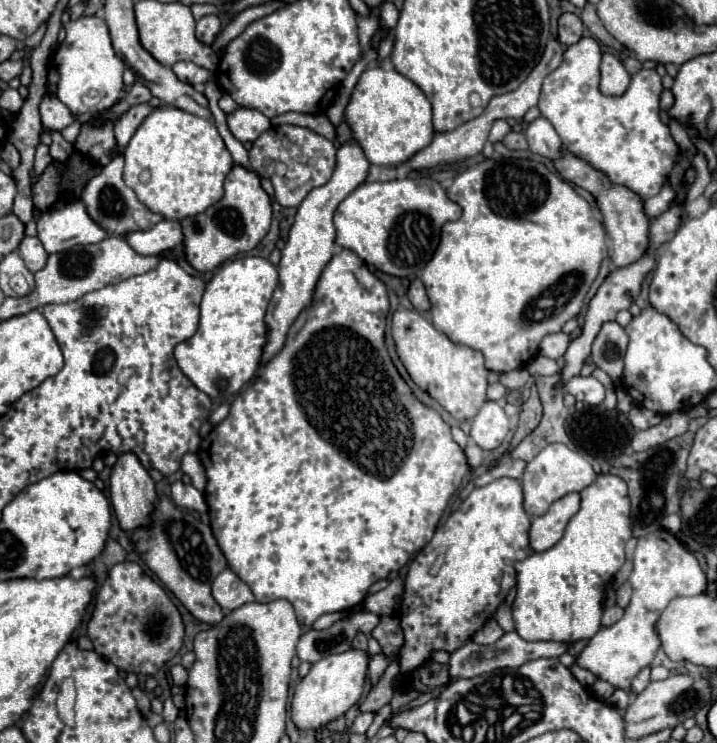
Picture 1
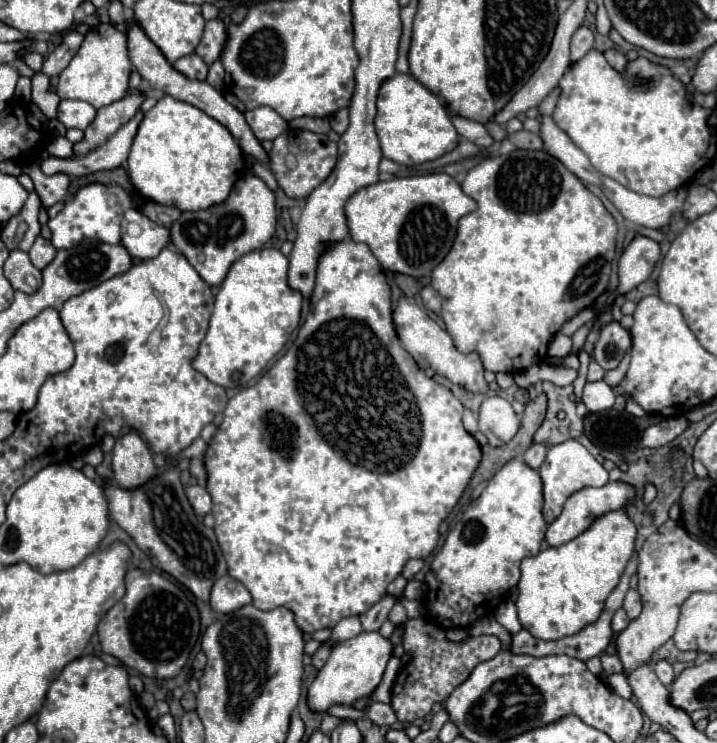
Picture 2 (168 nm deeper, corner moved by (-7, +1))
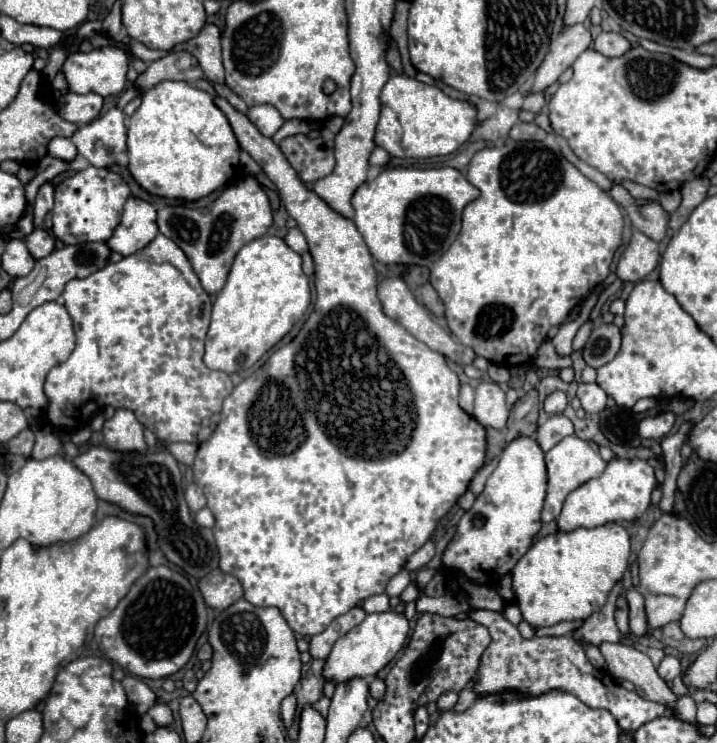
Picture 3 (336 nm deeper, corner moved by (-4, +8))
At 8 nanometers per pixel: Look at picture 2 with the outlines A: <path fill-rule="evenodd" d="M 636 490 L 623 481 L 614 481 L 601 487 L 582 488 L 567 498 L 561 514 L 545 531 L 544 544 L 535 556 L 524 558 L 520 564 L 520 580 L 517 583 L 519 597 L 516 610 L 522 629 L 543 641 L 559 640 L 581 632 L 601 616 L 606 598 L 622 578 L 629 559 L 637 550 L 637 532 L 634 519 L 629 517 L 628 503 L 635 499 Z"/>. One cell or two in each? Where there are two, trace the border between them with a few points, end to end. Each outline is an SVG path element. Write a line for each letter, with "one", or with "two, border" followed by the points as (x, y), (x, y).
A: two, border (626, 508), (620, 507), (604, 511), (585, 529), (568, 541), (558, 546), (545, 546)

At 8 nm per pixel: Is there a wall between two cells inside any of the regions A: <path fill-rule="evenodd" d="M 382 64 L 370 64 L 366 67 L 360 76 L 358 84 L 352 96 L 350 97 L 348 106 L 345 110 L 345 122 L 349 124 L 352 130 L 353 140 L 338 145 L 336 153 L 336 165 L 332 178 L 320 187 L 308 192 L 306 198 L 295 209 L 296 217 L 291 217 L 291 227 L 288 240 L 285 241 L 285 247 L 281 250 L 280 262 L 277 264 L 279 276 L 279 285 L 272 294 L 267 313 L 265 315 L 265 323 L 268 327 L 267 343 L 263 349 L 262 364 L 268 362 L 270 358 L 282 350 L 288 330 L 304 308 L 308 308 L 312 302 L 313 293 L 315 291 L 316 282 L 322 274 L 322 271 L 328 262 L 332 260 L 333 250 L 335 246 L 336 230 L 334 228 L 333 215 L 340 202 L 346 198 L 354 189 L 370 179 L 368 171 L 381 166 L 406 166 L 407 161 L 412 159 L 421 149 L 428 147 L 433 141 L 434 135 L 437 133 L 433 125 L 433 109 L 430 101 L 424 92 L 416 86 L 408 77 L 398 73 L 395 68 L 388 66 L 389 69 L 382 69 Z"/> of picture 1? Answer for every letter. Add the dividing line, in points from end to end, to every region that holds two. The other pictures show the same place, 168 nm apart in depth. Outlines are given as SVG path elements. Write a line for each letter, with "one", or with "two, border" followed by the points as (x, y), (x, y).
A: two, border (353, 139), (361, 148), (372, 167)

